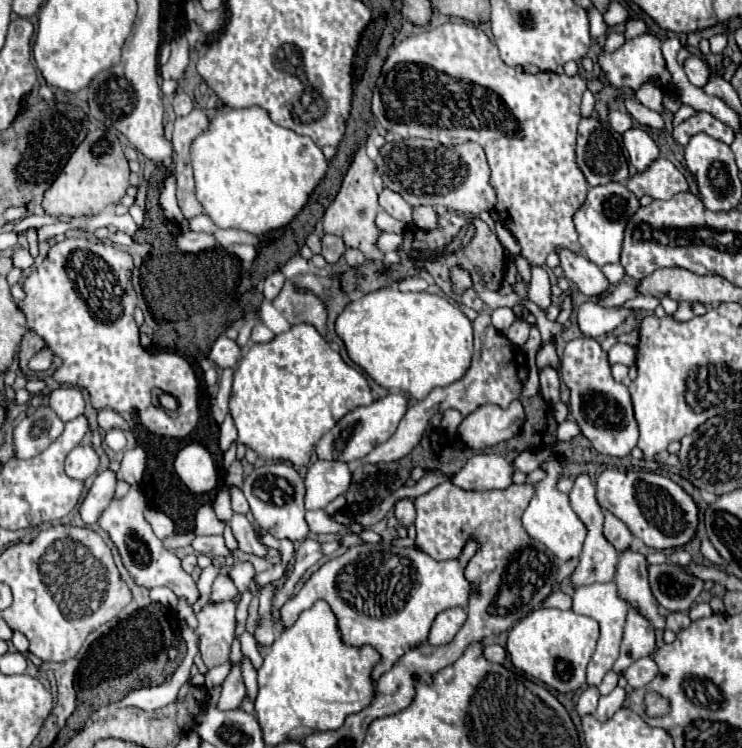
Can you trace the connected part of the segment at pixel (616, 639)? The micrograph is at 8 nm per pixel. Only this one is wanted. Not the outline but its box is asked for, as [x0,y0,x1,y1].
[571,582,628,686]

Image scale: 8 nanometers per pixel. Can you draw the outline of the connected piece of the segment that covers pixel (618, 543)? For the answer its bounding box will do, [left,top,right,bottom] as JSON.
[604,512,632,552]

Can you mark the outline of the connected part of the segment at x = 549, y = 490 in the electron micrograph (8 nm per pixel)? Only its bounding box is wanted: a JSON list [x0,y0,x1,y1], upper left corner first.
[522,460,586,560]

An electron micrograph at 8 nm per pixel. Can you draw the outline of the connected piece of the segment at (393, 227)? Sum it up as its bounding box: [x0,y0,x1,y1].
[376,210,406,234]

